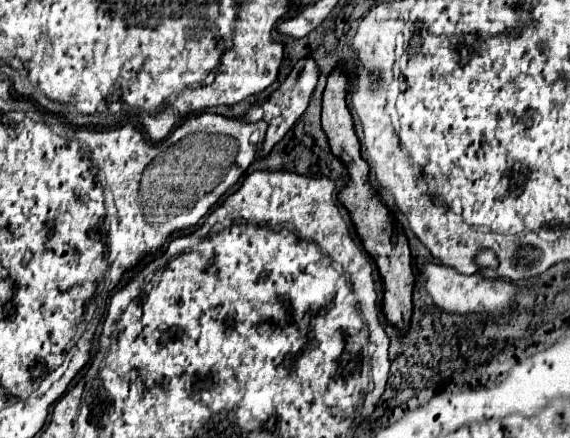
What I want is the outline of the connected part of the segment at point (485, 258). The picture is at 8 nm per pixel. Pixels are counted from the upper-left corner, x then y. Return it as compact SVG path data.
M485 248L485 250L477 252L475 264L479 266L479 270L487 270L487 268L497 268L497 266L499 266L499 260L497 260L497 256L495 256L493 250Z

